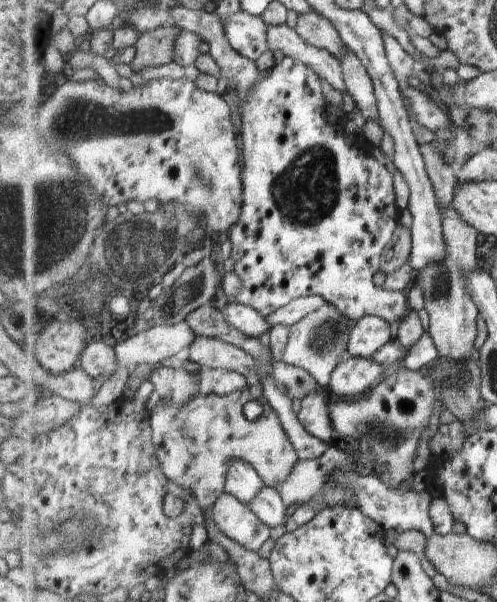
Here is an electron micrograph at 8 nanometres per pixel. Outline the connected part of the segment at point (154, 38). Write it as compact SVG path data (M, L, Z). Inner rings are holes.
M160 27L154 32L144 33L137 42L137 57L132 64L134 71L146 66L164 66L174 62L174 44L178 40L180 28Z

